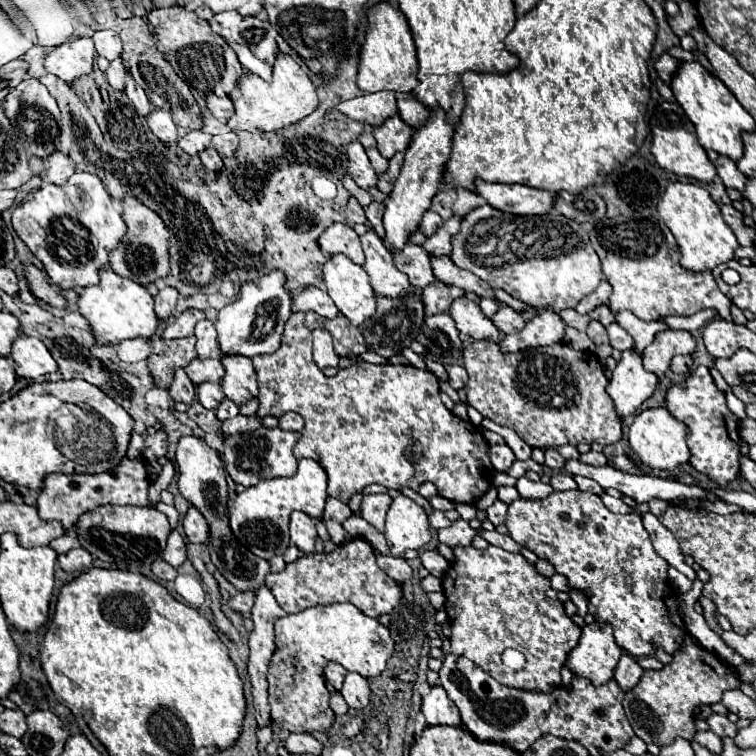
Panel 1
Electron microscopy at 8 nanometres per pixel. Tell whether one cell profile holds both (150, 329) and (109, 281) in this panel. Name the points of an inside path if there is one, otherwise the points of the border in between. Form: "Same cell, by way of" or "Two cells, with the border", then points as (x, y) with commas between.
Same cell, by way of (130, 305)

